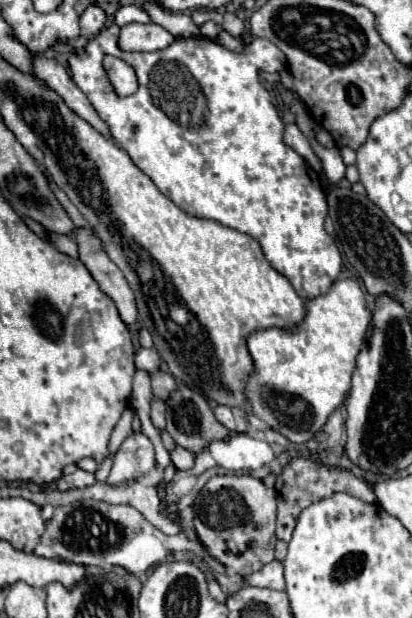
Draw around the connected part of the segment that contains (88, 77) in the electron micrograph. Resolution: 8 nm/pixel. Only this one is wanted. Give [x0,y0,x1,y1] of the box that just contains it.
[68,23,342,299]

